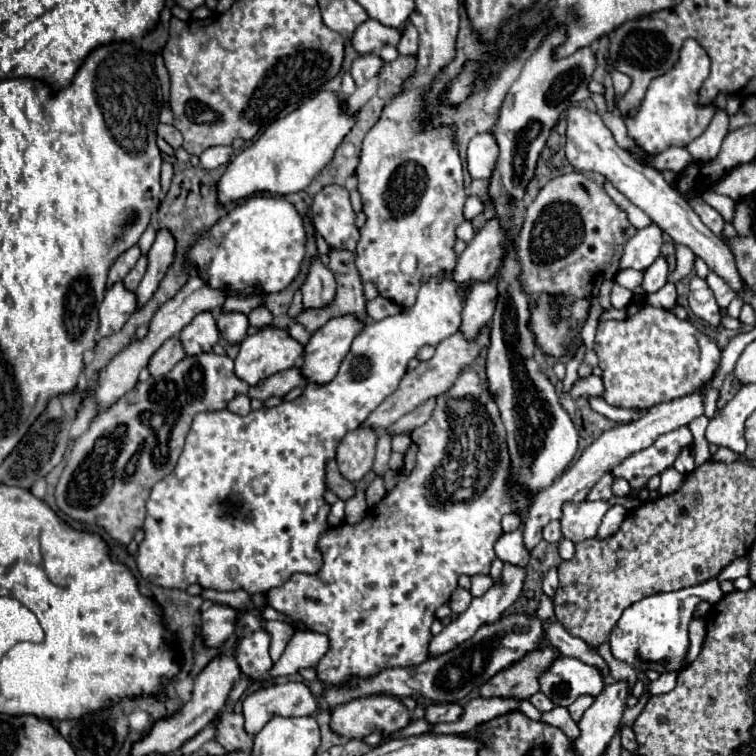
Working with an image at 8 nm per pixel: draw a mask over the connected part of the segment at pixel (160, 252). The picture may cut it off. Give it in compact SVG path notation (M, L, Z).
M161 228L157 232L155 244L149 250L149 266L147 266L145 278L141 280L139 288L135 290L137 306L143 306L153 296L153 292L157 290L157 286L163 280L165 272L173 264L173 258L175 258L175 238L169 230Z

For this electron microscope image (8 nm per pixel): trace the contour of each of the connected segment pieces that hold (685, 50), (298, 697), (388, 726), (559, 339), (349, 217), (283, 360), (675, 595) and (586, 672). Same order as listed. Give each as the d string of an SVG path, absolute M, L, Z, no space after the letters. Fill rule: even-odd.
M687 38L679 50L679 58L673 64L673 68L663 76L657 76L651 80L647 94L641 100L637 110L621 116L627 126L629 138L635 140L649 154L661 154L671 146L685 148L695 138L699 138L707 130L715 114L713 104L703 106L699 102L699 90L705 78L709 76L709 66L711 66L711 60L703 50L703 46L697 40Z
M303 682L271 684L267 688L255 690L243 700L245 730L257 734L261 726L273 716L311 716L319 710L317 696Z
M381 694L381 696L367 696L367 698L349 700L349 702L343 702L343 704L335 706L331 710L331 722L329 722L329 726L341 738L357 738L357 740L361 740L363 736L367 736L371 732L381 732L381 734L399 732L409 722L411 722L411 714L403 706L403 702L399 698Z
M541 296L537 306L531 310L531 328L535 334L535 344L551 354L551 356L563 356L565 346L581 332L581 326L585 322L585 302L575 302L573 304L573 314L569 320L553 324L555 310L549 308L547 296Z
M325 186L313 198L313 222L317 232L335 250L349 250L355 254L359 242L359 228L355 226L355 212L349 202L349 192L343 186Z
M265 326L257 334L247 336L241 342L241 350L239 350L237 358L235 358L235 374L241 380L245 380L249 386L257 386L263 380L267 380L269 376L295 366L299 356L301 356L301 352L303 352L303 346L297 340L293 340L287 330Z
M711 578L709 582L703 582L697 586L689 586L675 592L665 592L665 594L653 594L643 598L641 602L635 602L623 612L621 624L615 626L611 632L613 638L617 638L617 640L609 640L613 656L617 660L631 664L637 670L665 672L665 670L683 668L687 664L685 654L689 646L687 626L691 622L695 606L703 600L709 604L717 604L723 598L723 594L725 592L721 590L719 580Z
M561 656L553 666L539 678L541 692L553 698L557 706L569 706L579 696L599 696L605 688L605 678L599 668L585 664L577 658Z

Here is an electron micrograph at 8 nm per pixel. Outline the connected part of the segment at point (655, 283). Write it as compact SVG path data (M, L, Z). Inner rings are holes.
M659 256L647 270L645 270L645 278L643 278L643 290L647 294L657 292L665 282L667 282L667 274L669 274L669 260L667 256Z

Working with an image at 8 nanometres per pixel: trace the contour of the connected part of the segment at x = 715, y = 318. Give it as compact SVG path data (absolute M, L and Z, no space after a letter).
M699 276L691 278L691 292L689 292L689 308L695 312L695 316L703 318L711 326L719 326L721 312L715 302L713 292L709 290L707 282Z

